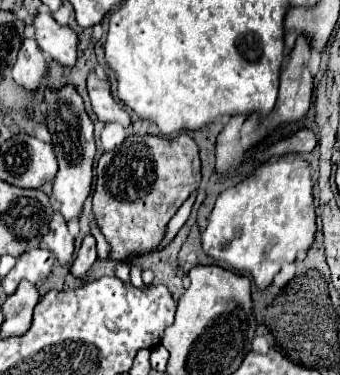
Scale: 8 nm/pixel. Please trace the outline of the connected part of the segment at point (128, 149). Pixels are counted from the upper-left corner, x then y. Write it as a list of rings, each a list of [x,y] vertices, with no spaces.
[[[187,133],[171,139],[131,135],[117,149],[103,153],[97,165],[93,215],[111,247],[109,259],[123,261],[155,249],[163,241],[171,217],[197,191],[201,177],[199,147]]]

